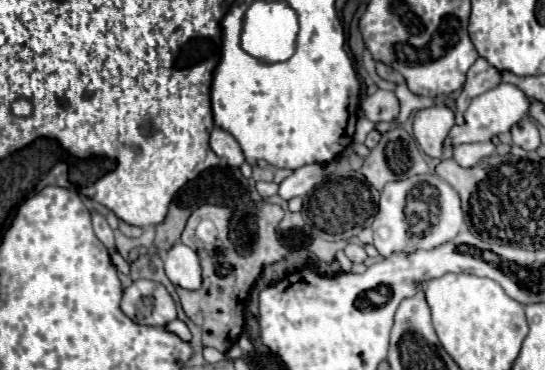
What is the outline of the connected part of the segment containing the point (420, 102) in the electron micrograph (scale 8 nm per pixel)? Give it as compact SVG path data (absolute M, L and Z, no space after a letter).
M399 85L395 89L395 95L399 99L399 105L401 105L401 111L399 111L399 117L397 117L397 123L391 123L391 125L401 125L413 111L419 111L419 109L425 109L425 107L431 107L435 105L431 97L421 97L421 95L415 95L409 91L407 85Z

